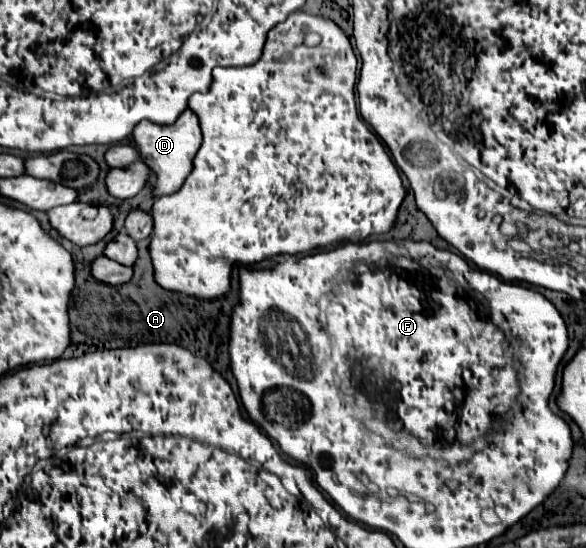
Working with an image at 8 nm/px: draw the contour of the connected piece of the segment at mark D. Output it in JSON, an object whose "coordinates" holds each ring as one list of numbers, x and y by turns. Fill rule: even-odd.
{"coordinates":[[185,109,181,113,181,117,171,123,171,125,157,125,151,121,141,121,135,129,133,129,133,139,141,151,143,161,153,169,157,181,155,181,155,195,171,195,175,193,183,181,187,179,187,175,193,169,193,157,201,145,201,127,199,127,199,119,191,109]]}

